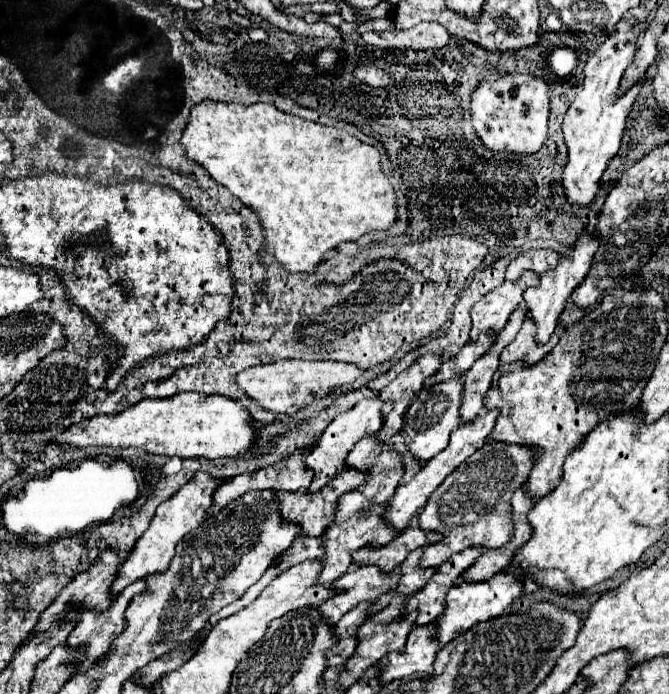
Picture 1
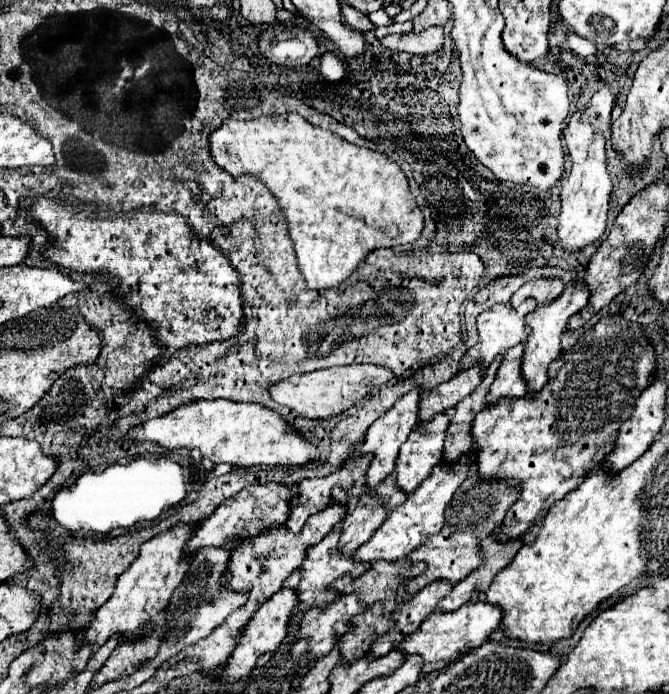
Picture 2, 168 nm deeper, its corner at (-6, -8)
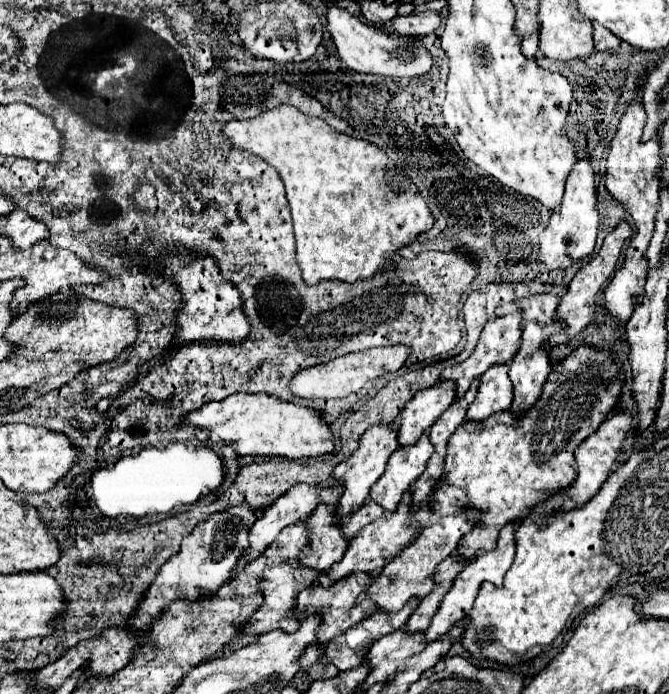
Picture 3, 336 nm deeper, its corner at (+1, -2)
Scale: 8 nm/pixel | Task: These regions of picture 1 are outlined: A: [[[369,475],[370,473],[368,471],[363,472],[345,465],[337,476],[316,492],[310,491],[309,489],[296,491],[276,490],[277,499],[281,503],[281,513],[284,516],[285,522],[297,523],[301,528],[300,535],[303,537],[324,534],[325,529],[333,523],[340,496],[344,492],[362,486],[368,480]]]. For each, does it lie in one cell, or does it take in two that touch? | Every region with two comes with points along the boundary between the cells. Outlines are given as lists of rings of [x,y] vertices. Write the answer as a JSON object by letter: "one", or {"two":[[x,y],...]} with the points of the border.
{"A":"one"}

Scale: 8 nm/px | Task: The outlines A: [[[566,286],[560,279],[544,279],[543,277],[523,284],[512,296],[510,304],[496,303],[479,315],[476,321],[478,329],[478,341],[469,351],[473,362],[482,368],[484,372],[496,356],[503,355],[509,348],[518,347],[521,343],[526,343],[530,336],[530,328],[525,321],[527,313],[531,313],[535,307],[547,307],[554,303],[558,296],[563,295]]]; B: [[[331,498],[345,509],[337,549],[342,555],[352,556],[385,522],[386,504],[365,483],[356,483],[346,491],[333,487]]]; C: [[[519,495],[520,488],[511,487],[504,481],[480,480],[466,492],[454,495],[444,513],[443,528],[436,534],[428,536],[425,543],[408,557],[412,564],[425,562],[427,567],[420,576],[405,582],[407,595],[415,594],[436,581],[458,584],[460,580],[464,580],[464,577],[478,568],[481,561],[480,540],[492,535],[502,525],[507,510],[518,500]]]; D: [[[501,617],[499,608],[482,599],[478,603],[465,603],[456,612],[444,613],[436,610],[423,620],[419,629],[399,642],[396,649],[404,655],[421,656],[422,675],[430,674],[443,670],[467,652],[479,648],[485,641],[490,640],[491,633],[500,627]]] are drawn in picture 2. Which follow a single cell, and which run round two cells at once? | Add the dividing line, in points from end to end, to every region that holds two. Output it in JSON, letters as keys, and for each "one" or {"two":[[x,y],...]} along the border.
{"A":{"two":[[509,304],[517,309],[530,298],[537,305]]},"B":"one","C":"one","D":"one"}

